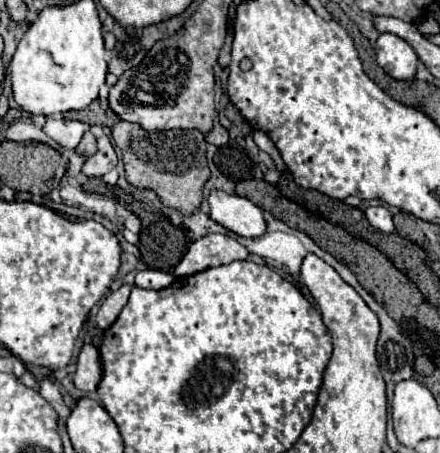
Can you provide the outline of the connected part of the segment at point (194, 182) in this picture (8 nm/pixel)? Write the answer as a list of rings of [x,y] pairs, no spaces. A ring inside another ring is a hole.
[[[119,120],[113,126],[113,140],[123,152],[125,178],[135,188],[153,190],[163,206],[175,208],[181,214],[193,214],[203,200],[203,186],[209,180],[209,168],[205,160],[205,136],[199,130],[179,132],[147,132],[137,124]]]

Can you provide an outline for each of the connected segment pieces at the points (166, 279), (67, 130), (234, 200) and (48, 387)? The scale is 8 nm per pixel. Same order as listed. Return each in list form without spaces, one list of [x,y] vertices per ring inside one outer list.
[[[141,270],[135,276],[135,284],[141,288],[149,288],[149,290],[167,288],[171,282],[173,282],[173,276],[161,270]]]
[[[47,118],[45,126],[43,126],[43,132],[67,150],[77,148],[77,144],[79,144],[81,136],[85,134],[85,130],[89,130],[89,124],[63,120],[63,118]]]
[[[213,190],[209,196],[211,220],[231,230],[237,236],[257,238],[265,234],[267,222],[263,218],[263,210],[255,206],[251,200],[241,198],[237,194],[227,194],[221,190]]]
[[[35,376],[35,380],[37,380],[37,384],[39,384],[39,394],[41,394],[45,400],[49,400],[49,404],[57,410],[61,422],[65,422],[65,418],[69,416],[69,408],[65,406],[59,388],[57,388],[49,378],[45,378],[45,376]]]

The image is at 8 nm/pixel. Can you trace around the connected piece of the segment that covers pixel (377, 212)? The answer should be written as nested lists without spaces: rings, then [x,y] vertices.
[[[377,206],[377,208],[367,208],[365,210],[365,216],[369,220],[369,224],[381,232],[395,232],[395,226],[393,226],[393,216],[387,208],[383,206]]]

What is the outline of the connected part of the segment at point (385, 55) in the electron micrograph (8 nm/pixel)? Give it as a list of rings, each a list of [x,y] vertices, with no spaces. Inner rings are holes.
[[[381,34],[375,46],[377,64],[395,80],[413,80],[417,68],[417,54],[415,50],[393,34]]]

